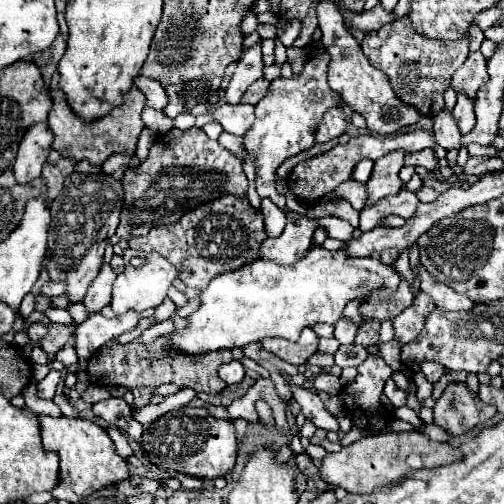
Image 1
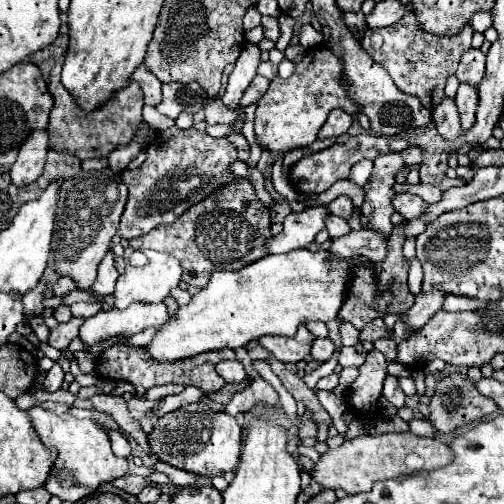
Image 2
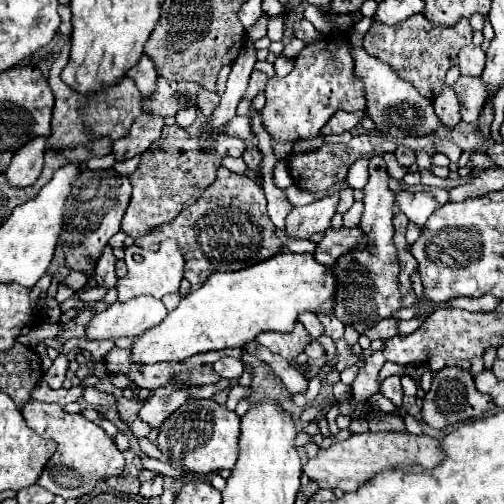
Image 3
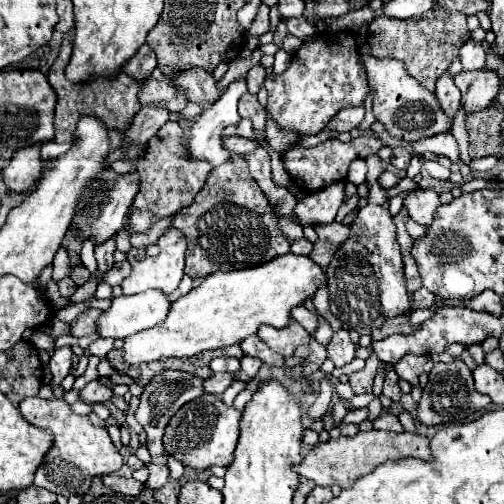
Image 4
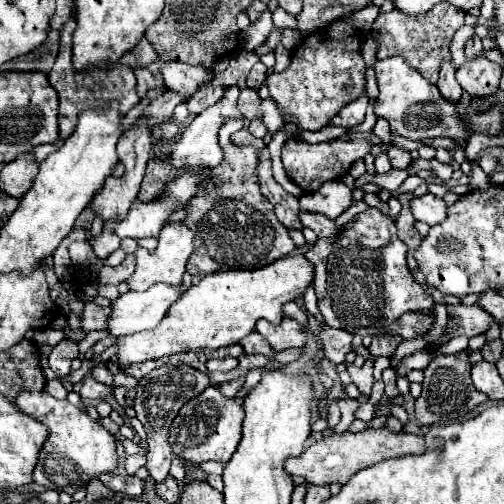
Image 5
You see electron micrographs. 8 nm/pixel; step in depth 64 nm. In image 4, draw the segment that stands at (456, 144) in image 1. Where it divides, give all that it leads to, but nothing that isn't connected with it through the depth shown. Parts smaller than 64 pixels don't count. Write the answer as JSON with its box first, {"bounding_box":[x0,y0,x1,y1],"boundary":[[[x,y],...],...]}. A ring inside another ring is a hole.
{"bounding_box":[434,74,460,118],"boundary":[[[444,74],[444,76],[436,82],[436,92],[434,92],[434,94],[436,94],[438,104],[440,104],[440,108],[444,110],[444,114],[450,116],[450,118],[454,118],[456,112],[460,110],[460,90],[456,88],[454,80],[452,80],[448,74]]]}

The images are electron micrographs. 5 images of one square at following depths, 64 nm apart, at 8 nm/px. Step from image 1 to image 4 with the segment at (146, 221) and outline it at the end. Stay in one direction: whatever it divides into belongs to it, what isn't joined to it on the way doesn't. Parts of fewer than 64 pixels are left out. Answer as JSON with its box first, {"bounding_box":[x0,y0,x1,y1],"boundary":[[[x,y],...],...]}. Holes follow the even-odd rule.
{"bounding_box":[130,122,260,220],"boundary":[[[166,122],[158,134],[148,142],[144,152],[144,164],[138,164],[140,172],[140,192],[136,194],[130,214],[134,210],[156,212],[156,220],[168,218],[180,212],[184,206],[192,204],[194,194],[204,186],[208,178],[210,164],[204,160],[192,160],[188,156],[188,148],[184,146],[184,132],[178,122]],[[224,136],[224,138],[222,138],[222,146],[224,146],[228,152],[234,152],[234,154],[246,154],[246,152],[258,148],[260,144],[248,140],[248,138],[240,138],[240,136]]]}

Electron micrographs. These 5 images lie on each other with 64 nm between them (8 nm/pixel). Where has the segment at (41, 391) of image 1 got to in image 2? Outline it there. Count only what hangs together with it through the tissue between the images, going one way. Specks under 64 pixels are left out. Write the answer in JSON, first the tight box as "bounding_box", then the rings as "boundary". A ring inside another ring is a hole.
{"bounding_box":[42,364,64,392],"boundary":[[[54,364],[54,366],[48,370],[48,374],[46,374],[44,382],[42,382],[42,390],[46,390],[46,392],[56,392],[56,390],[62,386],[62,382],[64,382],[64,372],[62,372],[62,368],[60,368],[58,364]]]}

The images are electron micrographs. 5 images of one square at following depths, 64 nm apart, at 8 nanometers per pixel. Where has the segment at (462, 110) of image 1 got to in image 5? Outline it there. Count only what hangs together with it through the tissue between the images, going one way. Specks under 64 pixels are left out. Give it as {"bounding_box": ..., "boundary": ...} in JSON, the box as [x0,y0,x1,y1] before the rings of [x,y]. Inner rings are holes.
{"bounding_box":[456,56,502,98],"boundary":[[[480,56],[472,62],[466,62],[458,72],[456,80],[462,90],[472,98],[486,98],[498,92],[498,82],[502,76],[502,68]]]}

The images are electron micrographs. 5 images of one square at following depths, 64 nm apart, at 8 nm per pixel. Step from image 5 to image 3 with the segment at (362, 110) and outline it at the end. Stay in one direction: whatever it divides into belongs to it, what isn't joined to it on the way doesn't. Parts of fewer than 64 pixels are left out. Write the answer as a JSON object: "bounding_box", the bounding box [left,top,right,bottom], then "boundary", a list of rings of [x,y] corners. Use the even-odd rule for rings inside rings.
{"bounding_box":[320,112,364,136],"boundary":[[[336,112],[326,124],[324,124],[324,128],[320,130],[320,134],[322,136],[328,136],[328,134],[342,134],[342,132],[348,132],[348,130],[352,130],[358,122],[360,122],[360,118],[364,116],[364,112]]]}

